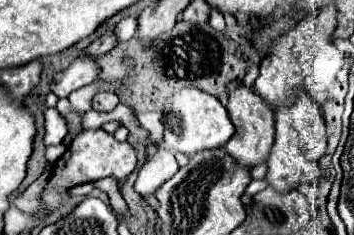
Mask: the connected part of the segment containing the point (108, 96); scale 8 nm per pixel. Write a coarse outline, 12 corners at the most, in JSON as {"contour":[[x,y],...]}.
{"contour":[[101,92],[91,100],[97,112],[111,112],[119,98],[111,92]]}

